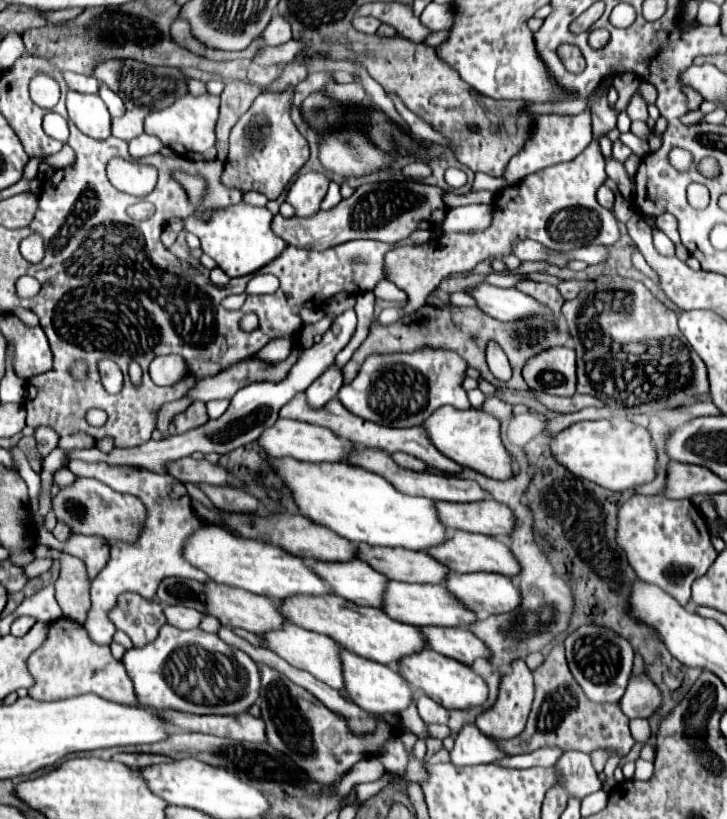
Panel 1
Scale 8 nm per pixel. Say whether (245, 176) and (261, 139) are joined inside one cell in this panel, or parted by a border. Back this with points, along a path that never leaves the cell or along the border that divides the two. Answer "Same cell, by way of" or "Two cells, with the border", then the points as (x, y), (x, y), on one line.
Same cell, by way of (243, 155)

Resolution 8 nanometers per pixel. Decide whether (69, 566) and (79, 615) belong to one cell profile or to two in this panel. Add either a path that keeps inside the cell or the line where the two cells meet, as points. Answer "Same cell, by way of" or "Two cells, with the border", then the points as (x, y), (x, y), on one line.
Same cell, by way of (77, 591)

